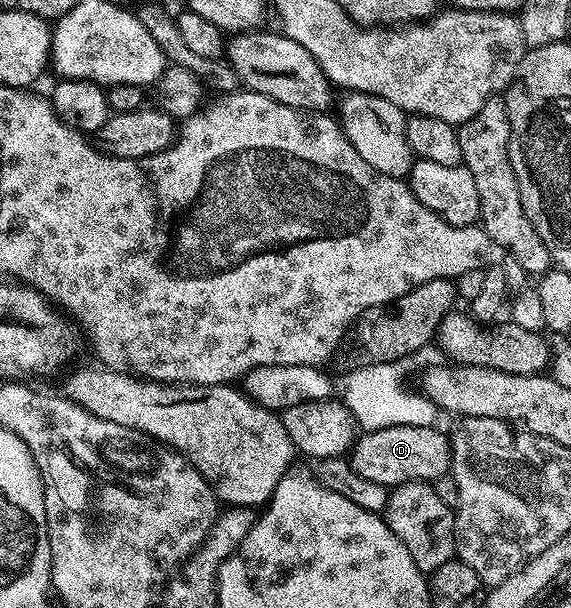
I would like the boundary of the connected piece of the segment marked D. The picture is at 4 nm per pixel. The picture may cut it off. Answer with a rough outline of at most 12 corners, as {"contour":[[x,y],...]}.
{"contour":[[433,426],[361,432],[352,469],[387,487],[449,472]]}

